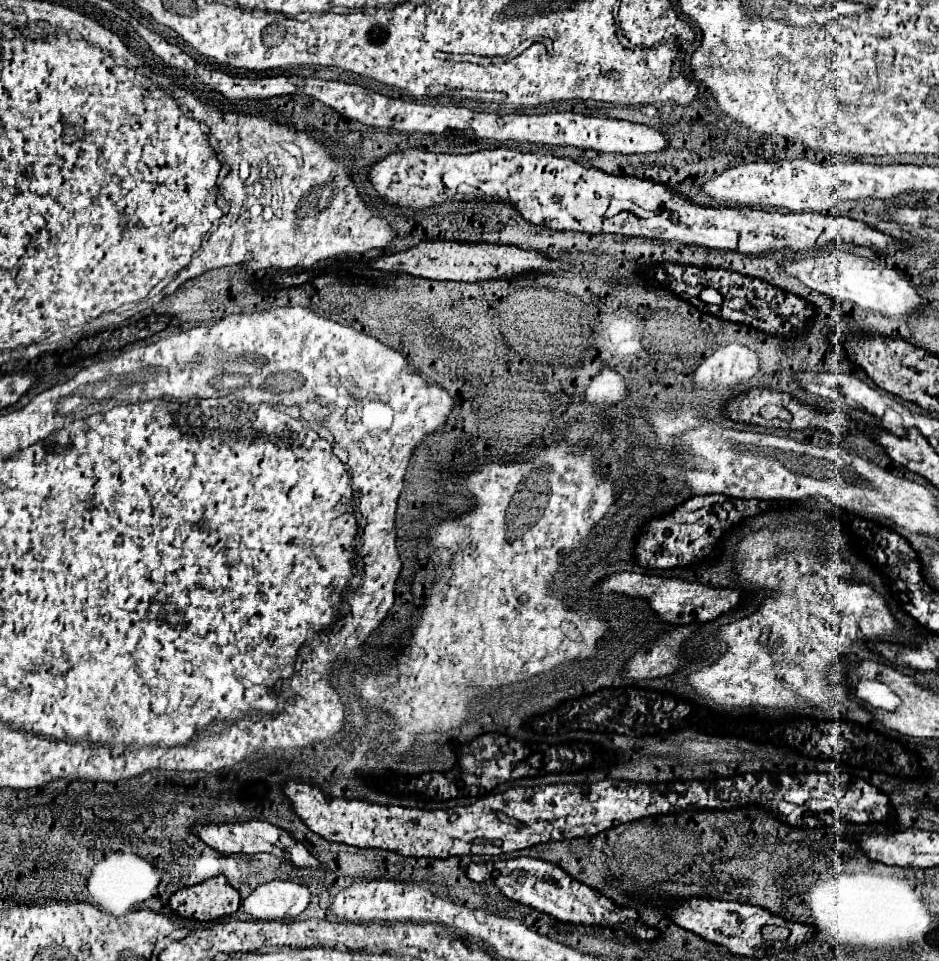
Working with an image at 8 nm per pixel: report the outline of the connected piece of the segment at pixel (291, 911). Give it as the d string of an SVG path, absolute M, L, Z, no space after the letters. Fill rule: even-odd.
M272 880L258 886L244 902L242 908L256 920L296 918L310 904L310 890L292 880Z

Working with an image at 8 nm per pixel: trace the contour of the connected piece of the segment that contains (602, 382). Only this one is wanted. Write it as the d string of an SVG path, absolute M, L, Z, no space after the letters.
M604 368L602 374L596 376L596 380L592 380L592 384L588 386L586 404L602 408L602 404L606 404L606 402L618 404L620 400L626 398L626 394L628 394L628 386L622 380L622 376Z

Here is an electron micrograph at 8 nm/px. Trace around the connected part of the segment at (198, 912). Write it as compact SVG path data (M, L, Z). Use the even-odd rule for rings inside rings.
M224 876L210 878L202 884L188 886L172 894L170 908L190 920L216 920L236 912L240 906L240 894L234 890Z

